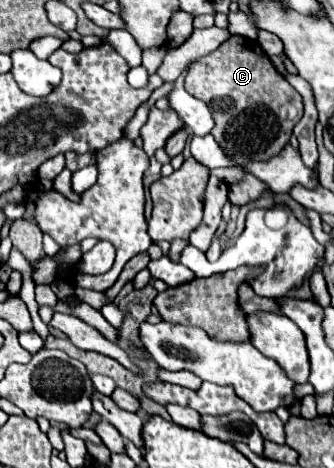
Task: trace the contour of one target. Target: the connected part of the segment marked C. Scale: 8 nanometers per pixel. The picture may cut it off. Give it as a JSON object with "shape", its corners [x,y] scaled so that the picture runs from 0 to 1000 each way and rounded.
{"shape":[[[689,77],[659,103],[587,128],[563,150],[551,188],[629,226],[647,261],[635,291],[713,350],[826,333],[862,308],[874,274],[910,239],[892,192],[826,154],[766,90],[725,77]]]}

